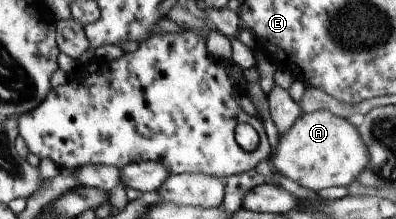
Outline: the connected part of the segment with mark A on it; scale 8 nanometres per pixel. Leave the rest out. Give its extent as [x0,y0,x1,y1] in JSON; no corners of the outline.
[268,110,370,192]

